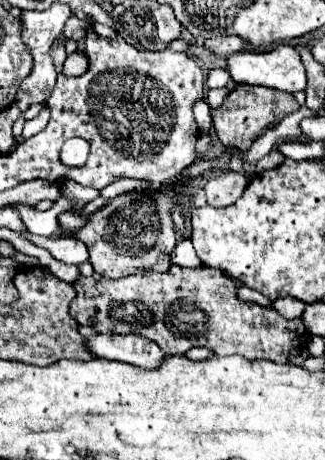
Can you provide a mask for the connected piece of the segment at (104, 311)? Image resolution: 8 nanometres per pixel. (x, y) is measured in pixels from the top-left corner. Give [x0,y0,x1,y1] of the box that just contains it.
[70,265,306,363]

